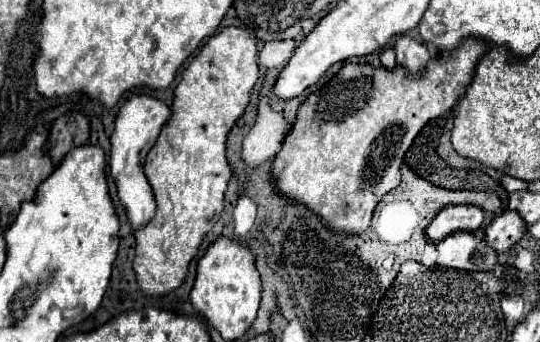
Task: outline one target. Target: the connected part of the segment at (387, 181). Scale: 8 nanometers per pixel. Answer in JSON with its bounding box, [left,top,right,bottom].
[270,40,486,236]

